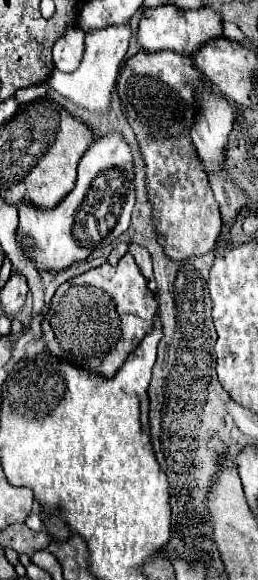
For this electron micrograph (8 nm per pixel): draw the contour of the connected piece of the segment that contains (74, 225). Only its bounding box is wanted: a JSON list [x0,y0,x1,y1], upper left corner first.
[18,132,134,274]

